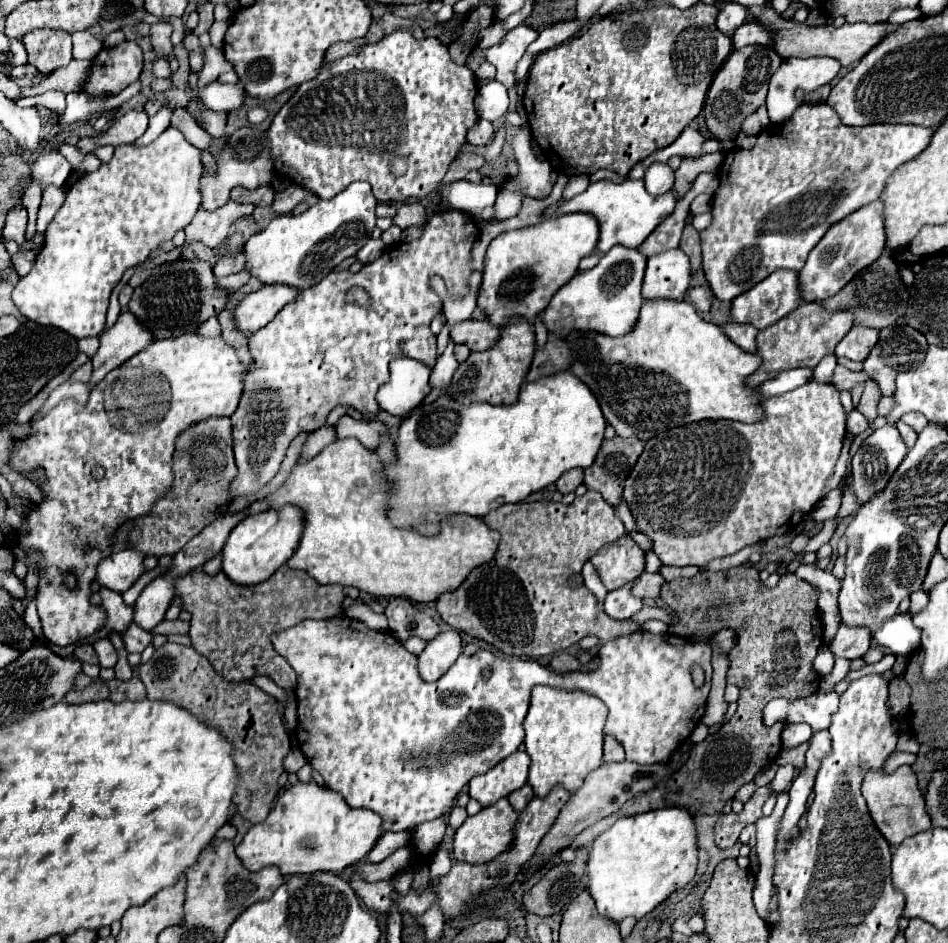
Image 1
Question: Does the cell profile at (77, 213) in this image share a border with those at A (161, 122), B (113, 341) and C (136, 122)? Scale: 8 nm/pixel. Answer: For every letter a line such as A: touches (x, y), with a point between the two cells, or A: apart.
A: touches (154, 139)
B: touches (92, 336)
C: touches (124, 143)

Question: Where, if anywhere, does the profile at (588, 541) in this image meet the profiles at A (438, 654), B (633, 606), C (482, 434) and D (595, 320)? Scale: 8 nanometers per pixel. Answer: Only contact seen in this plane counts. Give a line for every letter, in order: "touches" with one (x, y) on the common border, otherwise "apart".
A: touches (454, 628)
B: touches (614, 618)
C: touches (501, 505)
D: apart

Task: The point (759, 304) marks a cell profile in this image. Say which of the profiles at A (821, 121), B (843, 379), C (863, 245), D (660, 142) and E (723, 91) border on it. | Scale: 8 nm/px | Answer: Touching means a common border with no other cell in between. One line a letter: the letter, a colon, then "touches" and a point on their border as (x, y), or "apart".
A: touches (764, 279)
B: apart
C: touches (800, 288)
D: apart
E: apart

